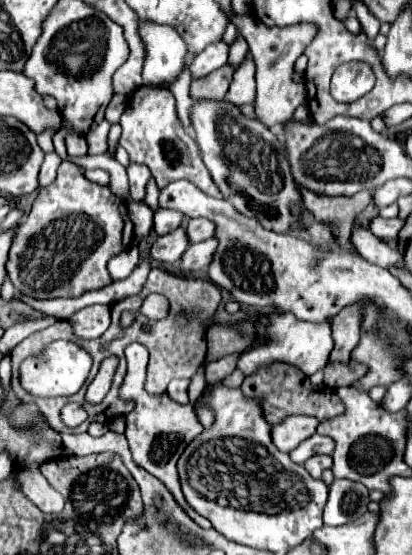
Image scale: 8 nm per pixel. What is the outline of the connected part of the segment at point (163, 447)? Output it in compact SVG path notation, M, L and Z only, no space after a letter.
M130 344L126 348L126 362L128 362L128 370L118 396L124 402L134 402L134 410L132 414L126 416L126 438L128 444L132 446L132 456L140 458L140 466L144 470L148 470L150 474L154 474L156 478L160 478L170 492L174 494L176 502L180 506L188 506L186 498L182 494L180 488L180 480L178 480L178 460L182 456L182 452L186 450L186 444L190 444L190 440L194 440L204 428L198 422L194 408L192 406L180 406L176 402L172 402L168 398L168 394L160 394L160 396L152 396L144 389L146 382L146 364L148 364L148 350L142 344Z

